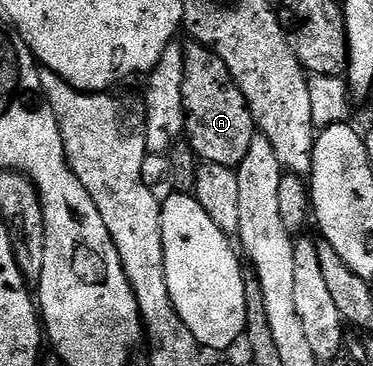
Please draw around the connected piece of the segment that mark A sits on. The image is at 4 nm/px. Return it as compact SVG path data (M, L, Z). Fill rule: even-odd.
M188 43L183 49L185 78L181 98L185 110L185 140L205 164L238 169L249 154L249 146L257 135L255 119L251 117L245 94L237 86L225 62L204 44Z

